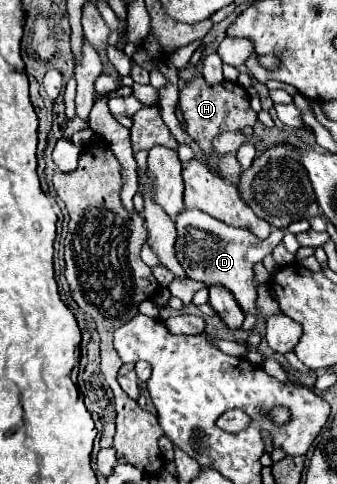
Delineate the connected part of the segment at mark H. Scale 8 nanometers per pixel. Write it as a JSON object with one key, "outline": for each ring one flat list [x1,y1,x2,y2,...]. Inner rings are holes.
{"outline":[[197,71,195,77,185,81,179,89,179,109,185,117,187,133,209,155,211,165,215,165,231,183,237,183,237,173,241,173,241,167,237,163,235,155,225,155,225,159,221,159,221,155,217,155,213,151,211,139,213,139,213,135,219,135,221,131,241,131,243,127,253,127,255,125,257,113,249,105,249,93,245,89,241,89,241,85,231,83,231,81,209,85,203,79,203,75]]}

